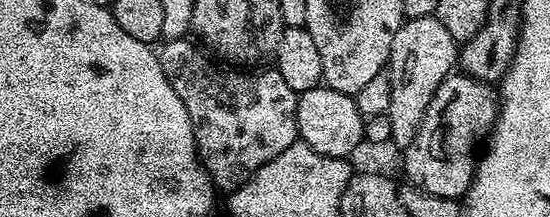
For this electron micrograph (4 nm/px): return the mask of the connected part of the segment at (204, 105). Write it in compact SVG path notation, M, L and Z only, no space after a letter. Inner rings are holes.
M189 38L172 39L161 44L160 50L157 52L160 65L164 69L164 77L168 77L168 81L172 85L172 89L176 89L176 97L180 97L180 101L184 101L184 109L188 109L188 121L192 121L192 133L194 134L194 144L198 150L198 157L202 160L202 168L210 175L210 181L214 184L219 192L229 193L236 190L240 185L244 185L254 176L256 169L260 169L268 161L272 161L272 157L280 157L280 153L284 153L284 149L288 149L298 139L298 122L296 121L296 109L298 108L299 92L288 89L284 77L280 77L277 69L270 71L262 71L266 69L258 69L255 75L249 75L246 69L230 69L234 71L225 71L222 67L217 67L211 56L197 42L189 43Z

